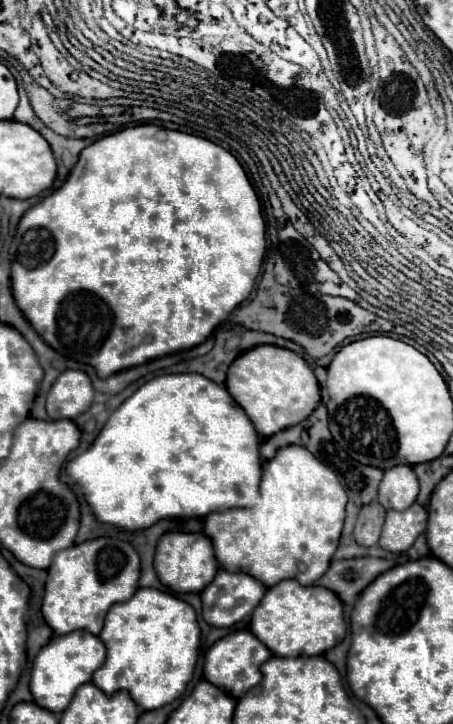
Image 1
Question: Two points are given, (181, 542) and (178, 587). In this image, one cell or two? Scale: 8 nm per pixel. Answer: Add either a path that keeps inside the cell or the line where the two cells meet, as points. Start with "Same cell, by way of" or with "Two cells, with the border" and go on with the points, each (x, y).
Same cell, by way of (172, 581)

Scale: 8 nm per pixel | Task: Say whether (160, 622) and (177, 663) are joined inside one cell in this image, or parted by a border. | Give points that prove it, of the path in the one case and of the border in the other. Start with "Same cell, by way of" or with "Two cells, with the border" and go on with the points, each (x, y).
Same cell, by way of (169, 650)

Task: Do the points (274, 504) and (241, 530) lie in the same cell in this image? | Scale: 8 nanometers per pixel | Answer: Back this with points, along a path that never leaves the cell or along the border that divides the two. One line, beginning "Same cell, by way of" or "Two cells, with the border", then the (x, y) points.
Same cell, by way of (253, 516)

